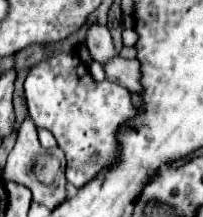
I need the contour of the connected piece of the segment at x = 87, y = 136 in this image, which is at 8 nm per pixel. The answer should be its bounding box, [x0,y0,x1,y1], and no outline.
[25,52,139,188]

